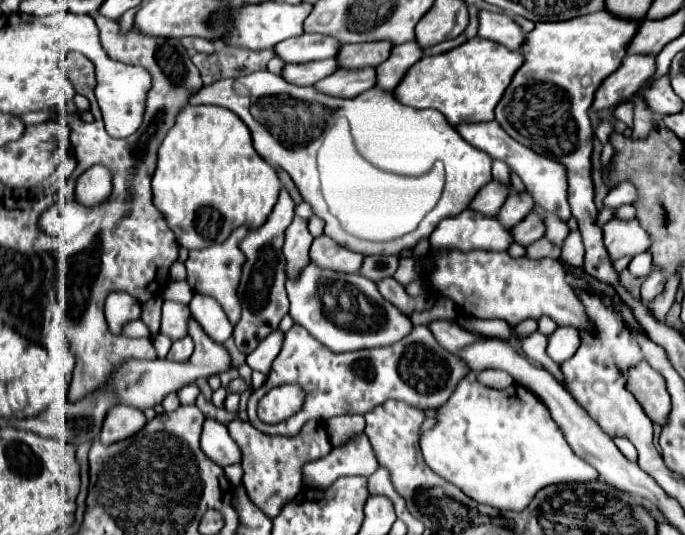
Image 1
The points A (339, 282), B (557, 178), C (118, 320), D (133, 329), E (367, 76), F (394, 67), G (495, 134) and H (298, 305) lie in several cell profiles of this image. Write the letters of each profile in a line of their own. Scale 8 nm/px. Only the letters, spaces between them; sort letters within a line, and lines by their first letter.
A H
B G
C
D
E
F

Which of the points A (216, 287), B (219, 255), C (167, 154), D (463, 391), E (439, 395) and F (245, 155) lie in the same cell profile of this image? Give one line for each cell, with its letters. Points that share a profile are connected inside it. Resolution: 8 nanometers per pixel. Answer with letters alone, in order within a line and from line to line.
A B
C F
D
E

